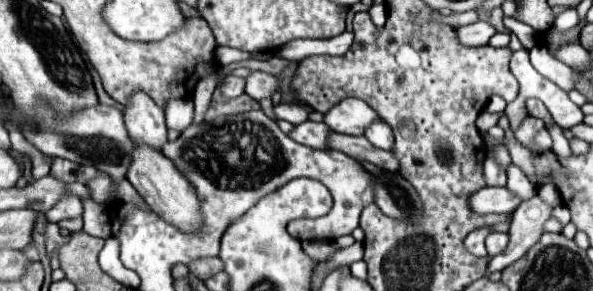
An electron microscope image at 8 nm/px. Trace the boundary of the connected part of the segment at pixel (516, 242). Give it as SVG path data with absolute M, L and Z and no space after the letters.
M533 195L531 199L523 201L511 215L511 241L503 253L491 257L487 275L491 275L493 271L503 271L505 267L521 259L521 255L525 255L535 243L539 243L539 237L543 235L543 225L547 219L551 219L551 211L553 207L545 203L539 195Z

